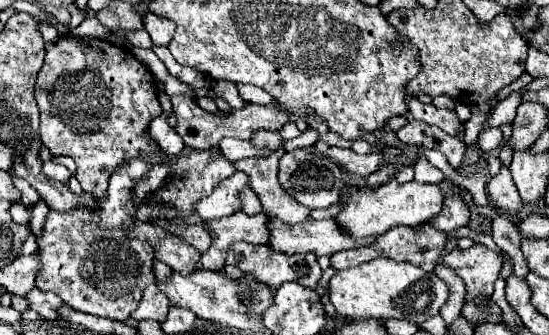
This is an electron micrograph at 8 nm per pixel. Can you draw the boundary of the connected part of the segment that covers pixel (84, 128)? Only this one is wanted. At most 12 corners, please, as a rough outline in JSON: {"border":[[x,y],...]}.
{"border":[[61,36],[39,138],[83,192],[163,150],[155,78],[123,46]]}

